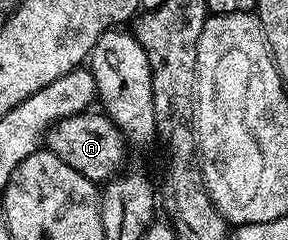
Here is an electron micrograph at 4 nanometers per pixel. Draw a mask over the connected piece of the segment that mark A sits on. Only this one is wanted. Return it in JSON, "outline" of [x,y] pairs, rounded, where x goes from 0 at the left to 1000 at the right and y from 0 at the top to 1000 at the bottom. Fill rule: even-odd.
{"outline":[[[358,467],[323,471],[264,475],[205,500],[163,546],[149,592],[181,642],[219,667],[219,683],[260,700],[274,733],[302,733],[302,750],[330,767],[361,767],[424,721],[441,596],[417,533],[378,488]]]}

